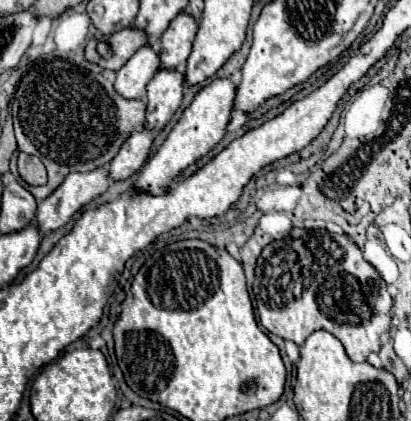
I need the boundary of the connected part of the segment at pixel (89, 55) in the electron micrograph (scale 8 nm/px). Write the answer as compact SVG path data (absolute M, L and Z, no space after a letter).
M131 26L111 34L109 38L103 38L109 46L111 46L111 56L103 58L101 54L97 54L97 50L85 50L85 58L93 64L99 64L101 68L109 68L109 70L119 70L123 68L123 64L147 42L147 38L143 36L141 30L133 30Z

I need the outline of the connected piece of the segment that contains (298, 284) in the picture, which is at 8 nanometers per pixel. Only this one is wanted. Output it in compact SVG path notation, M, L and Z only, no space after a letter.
M293 228L287 238L267 244L257 258L253 294L259 310L261 324L285 340L303 344L305 338L315 330L327 330L341 340L353 362L365 362L371 352L379 352L381 334L389 332L393 298L387 292L385 280L377 270L363 258L359 246L345 234L333 234L327 230L305 230Z

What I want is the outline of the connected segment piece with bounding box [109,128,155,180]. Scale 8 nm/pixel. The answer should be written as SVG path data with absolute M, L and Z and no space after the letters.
M137 130L133 132L125 142L123 148L117 152L115 160L109 164L109 178L111 180L127 180L131 178L147 160L149 148L155 134L149 130Z

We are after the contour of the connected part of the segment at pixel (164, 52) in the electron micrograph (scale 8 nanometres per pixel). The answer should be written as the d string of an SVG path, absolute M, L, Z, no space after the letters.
M179 14L161 36L159 60L161 70L181 70L191 54L191 44L197 32L197 22L189 14Z

